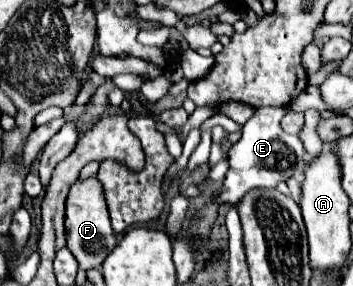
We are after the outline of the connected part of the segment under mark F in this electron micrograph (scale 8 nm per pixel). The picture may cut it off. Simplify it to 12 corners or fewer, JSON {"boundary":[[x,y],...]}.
{"boundary":[[71,184],[67,248],[81,270],[99,268],[117,246],[103,186]]}

